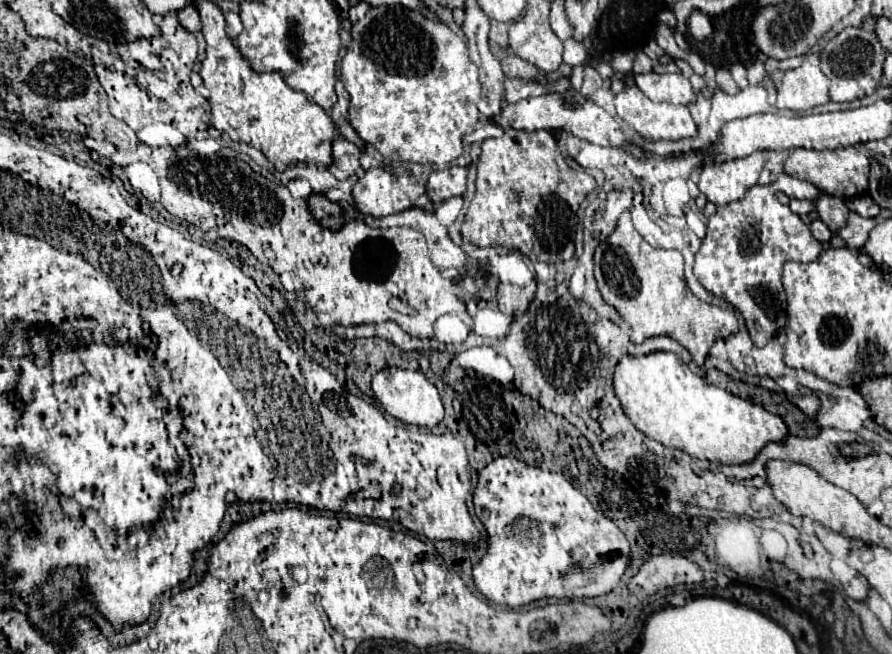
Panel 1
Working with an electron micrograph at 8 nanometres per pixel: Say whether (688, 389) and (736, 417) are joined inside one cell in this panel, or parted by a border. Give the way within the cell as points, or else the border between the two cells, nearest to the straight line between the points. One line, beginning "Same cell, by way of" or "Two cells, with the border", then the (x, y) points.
Same cell, by way of (735, 417)

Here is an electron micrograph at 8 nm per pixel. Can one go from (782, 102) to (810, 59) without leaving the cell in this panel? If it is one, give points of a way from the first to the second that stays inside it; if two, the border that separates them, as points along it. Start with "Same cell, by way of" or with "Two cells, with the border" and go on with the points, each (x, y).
Same cell, by way of (795, 77)

